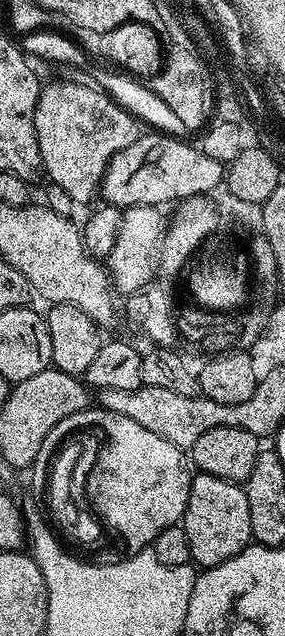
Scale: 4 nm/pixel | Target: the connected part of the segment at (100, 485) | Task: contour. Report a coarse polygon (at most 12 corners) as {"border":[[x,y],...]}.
{"border":[[87,407],[48,431],[37,464],[70,425],[102,421],[96,507],[130,545],[179,524],[187,454],[125,415]]}

